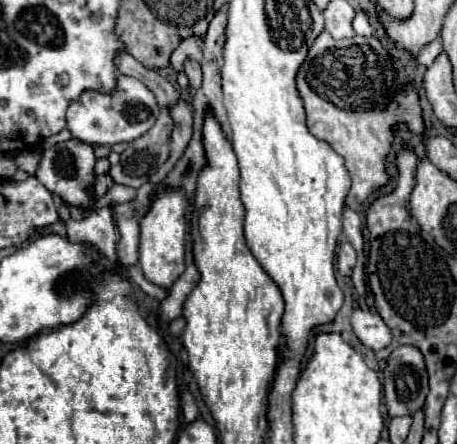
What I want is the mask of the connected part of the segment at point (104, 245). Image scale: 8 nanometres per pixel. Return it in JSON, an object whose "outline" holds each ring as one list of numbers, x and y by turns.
{"outline":[[105,206,79,222,73,220,67,212,65,224,67,224,67,238,71,242,87,242,87,244,95,246,99,252,103,252,109,260,113,260,113,262,117,260,117,254,115,254,117,234,115,234,111,208]]}

